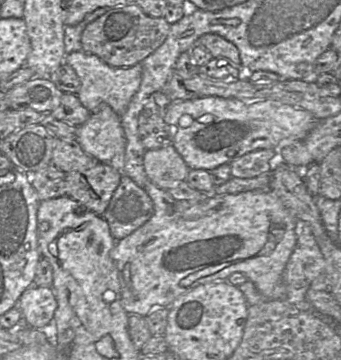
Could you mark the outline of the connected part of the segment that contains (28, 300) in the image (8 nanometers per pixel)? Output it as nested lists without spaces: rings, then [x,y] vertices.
[[[31,286],[25,290],[17,304],[29,327],[48,328],[58,307],[52,287]]]

